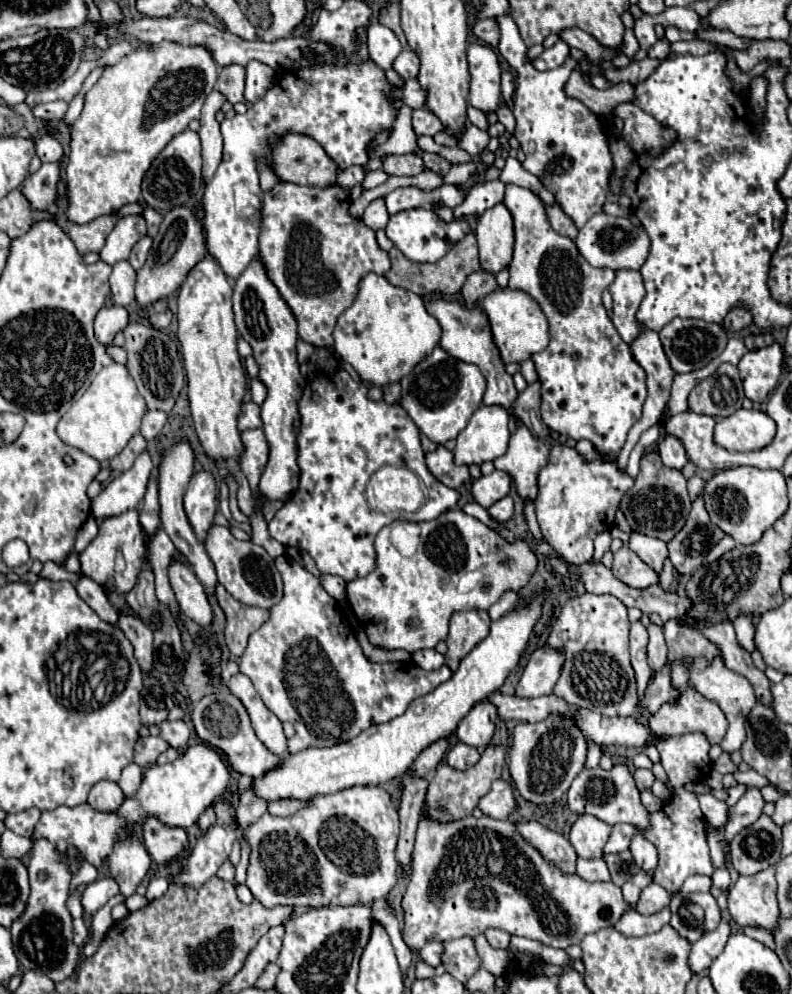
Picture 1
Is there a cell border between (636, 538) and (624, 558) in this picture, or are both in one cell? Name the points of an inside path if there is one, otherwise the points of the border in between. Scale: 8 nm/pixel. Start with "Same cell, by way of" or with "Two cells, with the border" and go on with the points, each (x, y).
Two cells, with the border (628, 546), (633, 553), (639, 556), (641, 561), (644, 561), (651, 569), (655, 570), (655, 573), (659, 574)

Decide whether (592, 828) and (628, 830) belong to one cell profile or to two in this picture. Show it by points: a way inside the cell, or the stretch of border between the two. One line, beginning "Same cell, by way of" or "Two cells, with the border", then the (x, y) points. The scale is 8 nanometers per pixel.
Two cells, with the border (604, 855), (603, 847), (607, 844), (609, 835), (612, 831), (612, 826)

